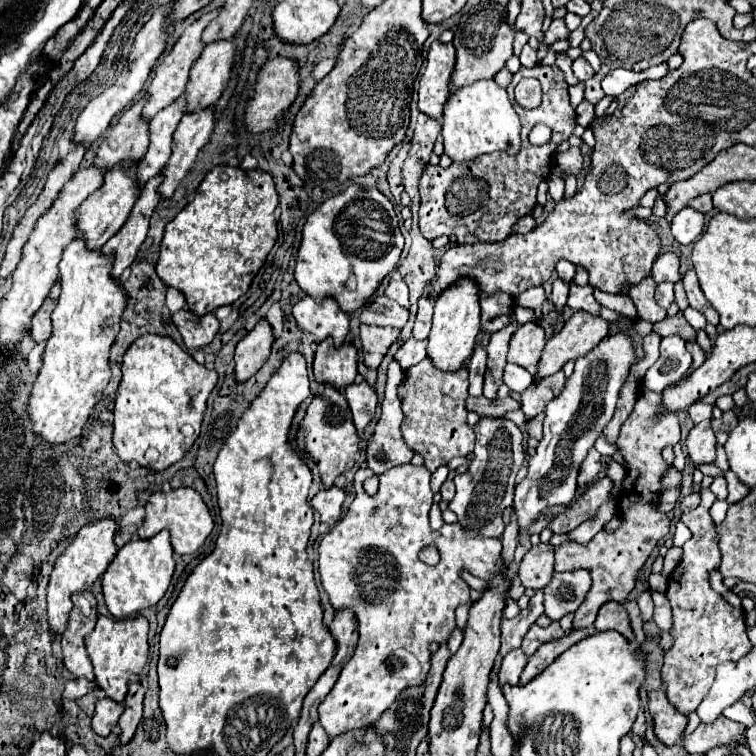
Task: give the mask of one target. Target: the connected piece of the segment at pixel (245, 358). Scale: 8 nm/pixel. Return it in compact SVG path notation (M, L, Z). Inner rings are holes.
M260 319L256 327L236 345L236 379L246 381L252 377L268 359L274 345L274 331L266 319Z

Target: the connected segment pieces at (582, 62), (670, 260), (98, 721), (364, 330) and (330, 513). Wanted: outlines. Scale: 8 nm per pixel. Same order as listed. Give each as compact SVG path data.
M580 57L580 59L574 61L574 75L576 75L580 81L588 81L588 79L594 75L590 63L588 63L584 57Z
M664 253L658 255L652 267L652 277L656 283L678 283L680 281L680 271L678 271L678 257L674 253Z
M100 699L96 703L96 713L92 717L92 729L96 735L100 737L106 737L112 733L112 727L118 723L120 715L124 711L124 705L122 703L114 703L110 699Z
M360 325L364 365L370 369L378 369L388 347L398 339L398 335L400 335L400 329L394 329L394 327Z
M330 487L330 489L320 489L320 493L316 493L310 503L320 513L320 521L332 527L340 517L342 501L344 501L344 491L338 487Z

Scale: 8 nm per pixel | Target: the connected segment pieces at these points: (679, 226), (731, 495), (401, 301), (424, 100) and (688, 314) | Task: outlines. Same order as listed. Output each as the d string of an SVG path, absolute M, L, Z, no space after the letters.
M686 207L672 219L672 235L680 245L688 245L696 241L696 237L704 231L704 221L706 221L704 213Z
M734 473L728 475L728 503L730 503L730 505L736 503L736 501L740 501L740 499L744 499L748 493L750 493L750 491L746 489L746 485L742 485L740 479L738 479Z
M390 281L390 285L386 287L386 295L390 299L394 299L398 305L410 309L410 301L408 301L408 287L400 281Z
M434 41L428 51L428 67L420 79L418 107L430 117L440 117L446 99L450 97L448 85L456 63L456 49L452 43Z
M688 307L688 309L684 311L684 317L686 317L686 321L688 321L696 331L706 327L706 319L704 319L704 315L702 315L700 311L694 311L692 307Z

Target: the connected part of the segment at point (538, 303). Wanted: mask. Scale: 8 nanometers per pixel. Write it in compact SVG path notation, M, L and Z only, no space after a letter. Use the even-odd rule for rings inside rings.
M530 287L530 289L526 289L524 293L520 293L520 295L516 297L516 305L536 309L536 307L542 307L544 299L546 299L546 297L544 297L544 289L542 289L542 287Z

